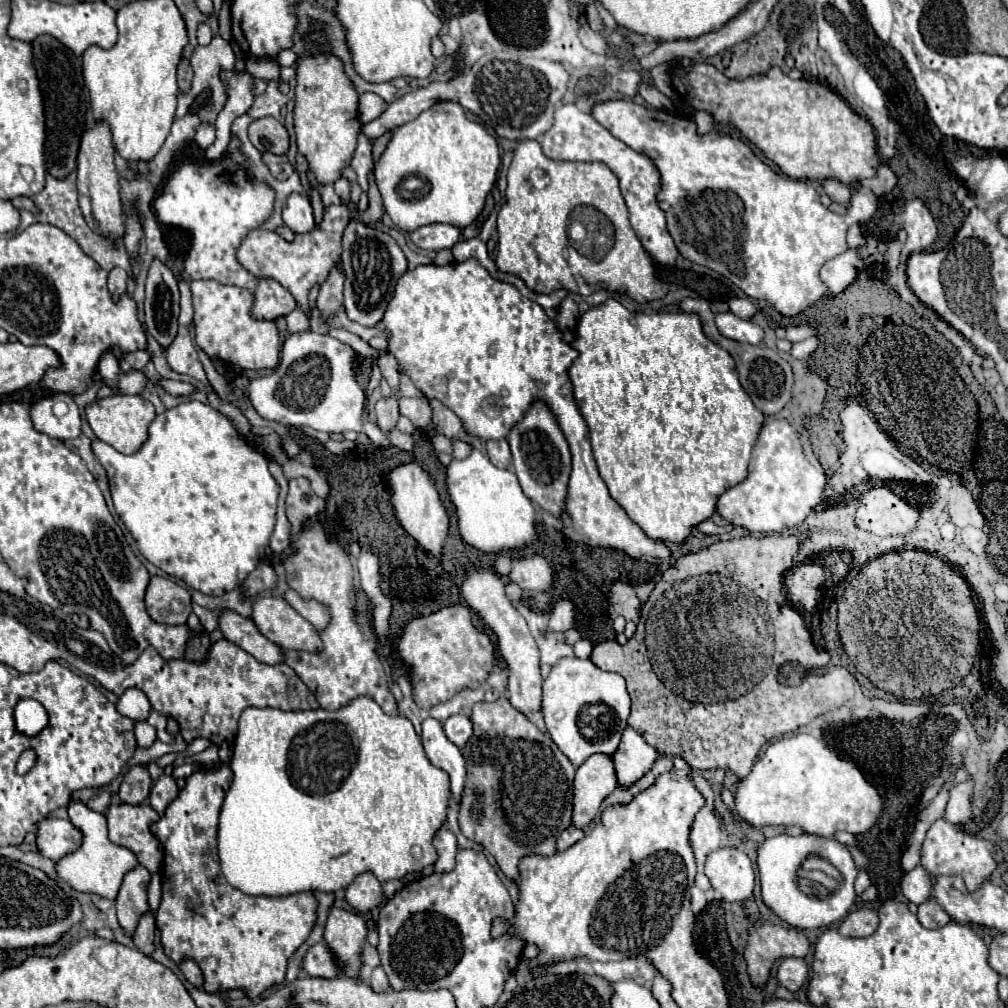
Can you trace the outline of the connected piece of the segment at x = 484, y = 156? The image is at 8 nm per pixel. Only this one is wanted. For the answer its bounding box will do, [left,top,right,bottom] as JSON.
[374,102,500,232]

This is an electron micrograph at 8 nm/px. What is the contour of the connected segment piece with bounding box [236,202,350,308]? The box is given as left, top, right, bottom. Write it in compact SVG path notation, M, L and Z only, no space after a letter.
M346 204L326 206L324 218L308 234L296 234L292 242L272 230L252 230L244 236L244 242L236 250L236 260L256 278L272 278L280 282L302 308L308 305L308 292L312 286L322 284L332 268L340 268L342 232L350 220Z

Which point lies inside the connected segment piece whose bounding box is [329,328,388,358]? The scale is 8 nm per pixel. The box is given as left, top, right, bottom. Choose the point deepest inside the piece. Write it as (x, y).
(361, 347)

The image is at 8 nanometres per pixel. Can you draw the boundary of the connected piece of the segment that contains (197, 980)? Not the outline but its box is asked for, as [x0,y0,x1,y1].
[180,960,204,988]

